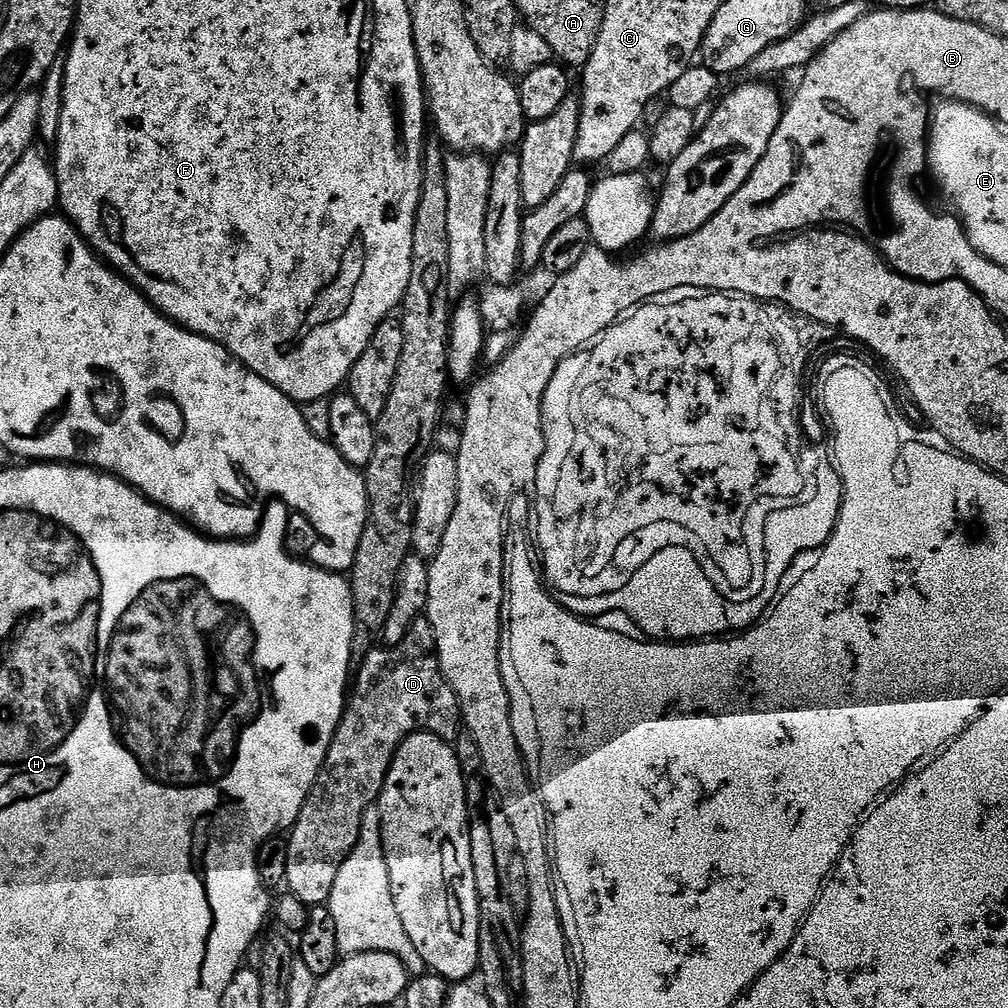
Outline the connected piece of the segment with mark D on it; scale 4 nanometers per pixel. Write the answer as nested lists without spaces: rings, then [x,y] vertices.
[[[426,618],[413,622],[405,640],[396,648],[373,647],[366,659],[359,661],[360,673],[355,673],[350,688],[350,699],[344,717],[330,742],[330,750],[320,767],[318,778],[300,811],[300,889],[299,895],[326,898],[334,890],[334,878],[342,870],[342,862],[350,858],[362,830],[362,818],[368,808],[380,799],[386,774],[396,757],[396,751],[407,736],[416,732],[447,734],[455,738],[462,731],[460,703],[448,679],[440,673],[440,660],[436,656],[434,630]]]

